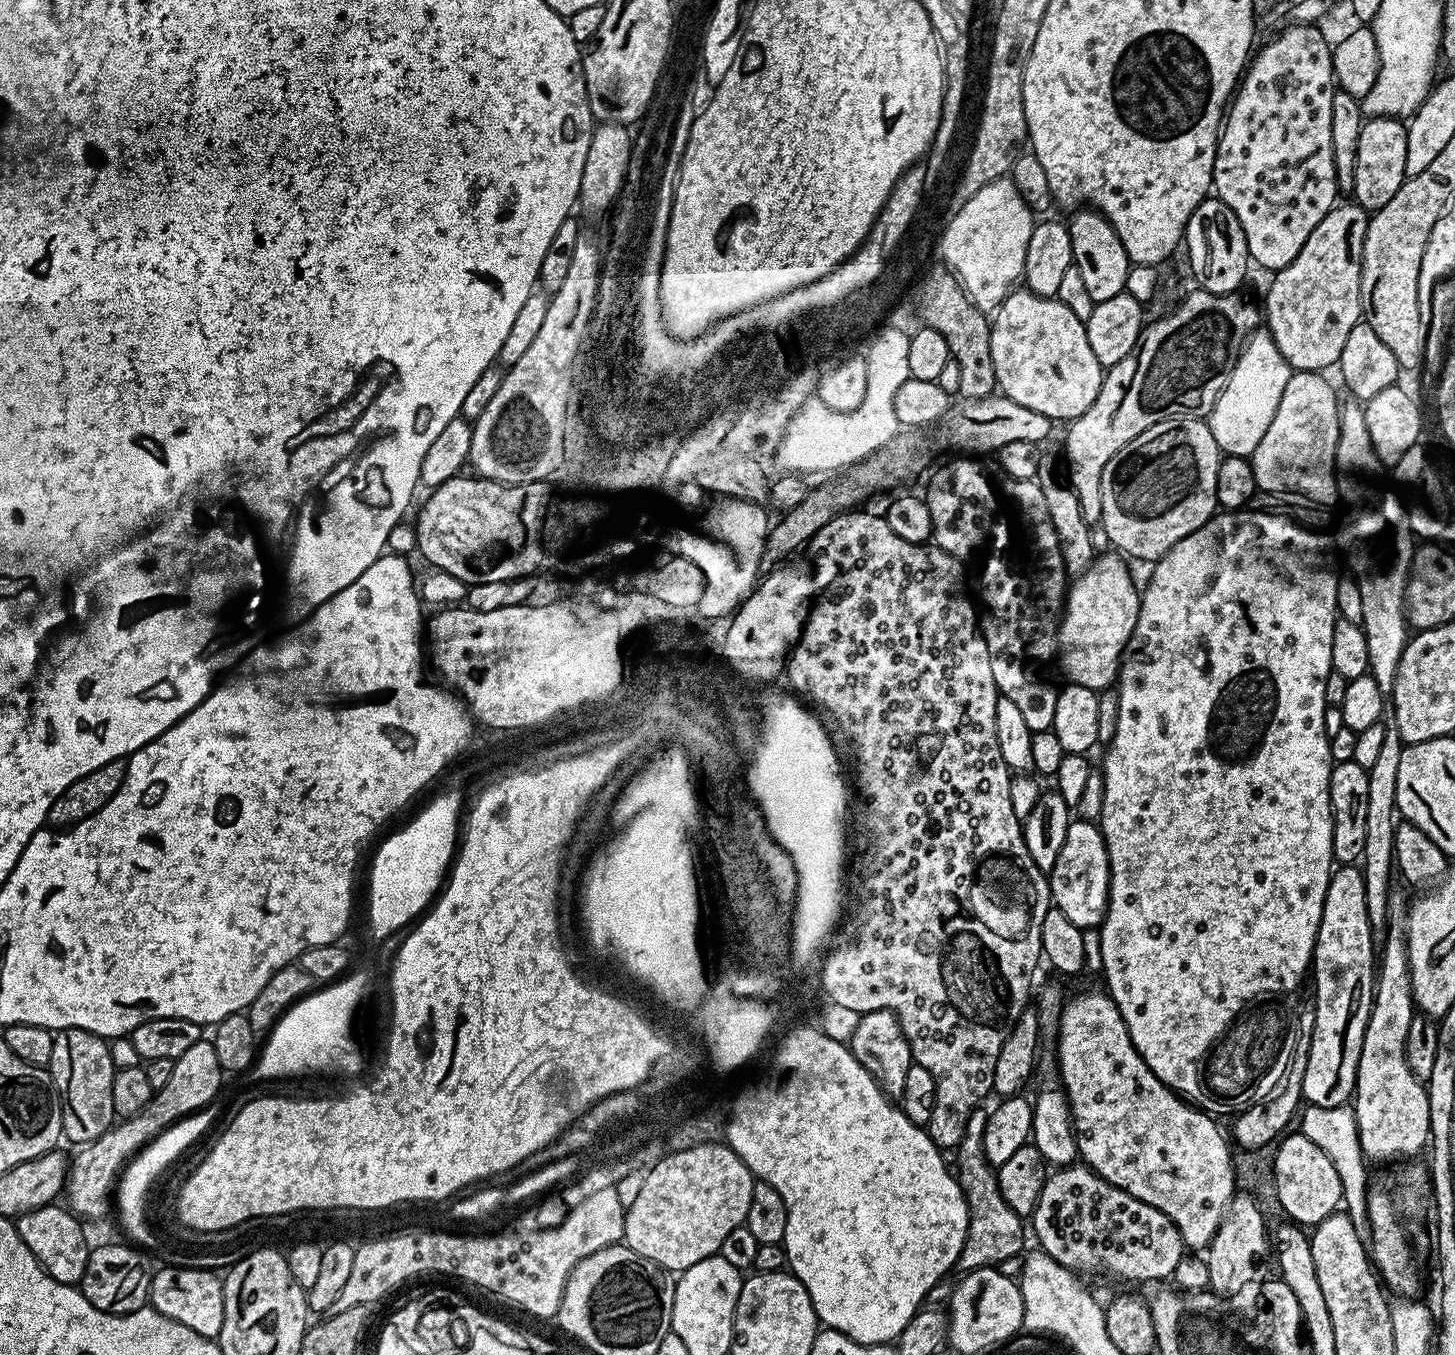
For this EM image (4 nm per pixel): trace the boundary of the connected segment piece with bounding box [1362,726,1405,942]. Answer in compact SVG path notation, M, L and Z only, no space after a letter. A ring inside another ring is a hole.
M1395 727L1384 729L1378 759L1368 769L1370 791L1366 793L1366 846L1362 857L1362 871L1366 886L1366 910L1370 918L1373 941L1383 941L1388 931L1388 892L1394 883L1394 834L1398 823L1396 791L1398 790L1398 762L1402 762L1405 745Z

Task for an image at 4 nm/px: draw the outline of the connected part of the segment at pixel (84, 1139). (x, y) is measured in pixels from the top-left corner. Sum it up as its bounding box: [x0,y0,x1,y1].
[47,1028,117,1146]

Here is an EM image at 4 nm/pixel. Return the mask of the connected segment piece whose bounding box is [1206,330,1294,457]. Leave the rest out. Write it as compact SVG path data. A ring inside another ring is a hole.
M1257 330L1249 336L1243 350L1240 351L1238 362L1230 374L1230 382L1226 382L1218 402L1206 416L1221 453L1229 456L1251 457L1252 451L1258 446L1258 442L1262 442L1262 434L1266 434L1270 422L1274 422L1274 414L1278 414L1278 402L1282 402L1286 382L1290 382L1293 371L1293 368L1286 362L1286 358L1282 358L1278 346L1267 330Z

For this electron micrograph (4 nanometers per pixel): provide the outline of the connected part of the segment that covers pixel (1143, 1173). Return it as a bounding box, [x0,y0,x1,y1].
[1054,991,1237,1249]

